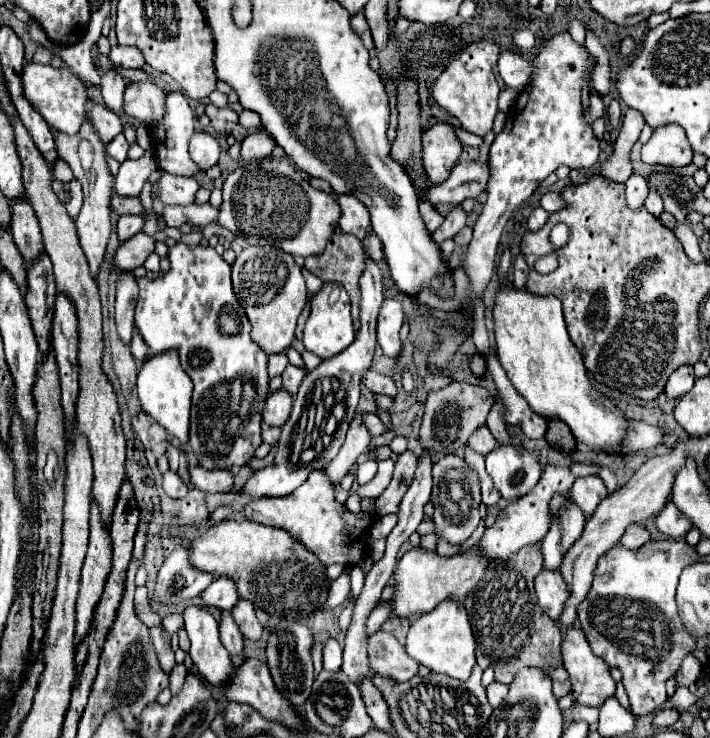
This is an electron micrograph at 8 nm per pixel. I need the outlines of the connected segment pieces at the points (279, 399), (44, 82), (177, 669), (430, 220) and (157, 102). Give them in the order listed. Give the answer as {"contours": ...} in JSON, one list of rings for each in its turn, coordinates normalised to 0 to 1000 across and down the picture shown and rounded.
{"contours":[[[[400,528],[383,531],[375,542],[369,569],[377,577],[400,577],[408,564],[408,556],[411,556],[411,537],[406,537],[406,531]]],[[[34,84],[31,119],[34,119],[34,130],[45,141],[45,146],[54,154],[59,154],[59,160],[76,176],[85,176],[85,179],[93,179],[93,182],[107,182],[115,163],[121,163],[121,157],[124,157],[124,152],[121,152],[124,130],[118,125],[118,114],[96,92],[82,95],[82,92],[73,92],[73,89],[54,87],[54,84]]],[[[248,900],[245,902],[245,908],[242,908],[242,913],[239,913],[239,935],[242,935],[242,940],[248,940],[248,938],[254,938],[256,935],[256,930],[259,930],[259,924],[262,924],[262,905],[259,905],[259,900]]],[[[592,274],[592,290],[594,290],[594,295],[600,301],[600,309],[606,314],[611,314],[625,298],[625,293],[617,287],[617,282],[611,276],[603,276],[603,274]]],[[[211,108],[186,111],[175,125],[175,152],[197,165],[217,168],[231,152],[231,125]]]]}

